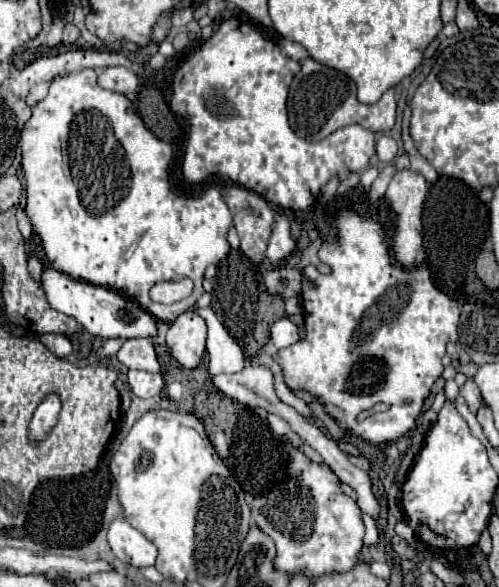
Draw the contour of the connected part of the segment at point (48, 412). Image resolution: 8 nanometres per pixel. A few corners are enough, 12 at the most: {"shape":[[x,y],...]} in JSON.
{"shape":[[49,394],[38,404],[28,440],[42,442],[56,426],[62,402]]}

